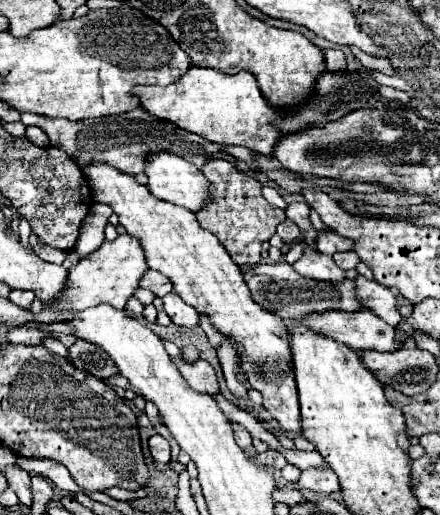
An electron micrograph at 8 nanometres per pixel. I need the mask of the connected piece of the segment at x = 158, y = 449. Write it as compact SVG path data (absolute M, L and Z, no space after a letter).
M155 434L149 438L149 450L151 450L151 456L153 456L153 462L157 464L167 464L171 460L171 448L169 448L169 442Z

